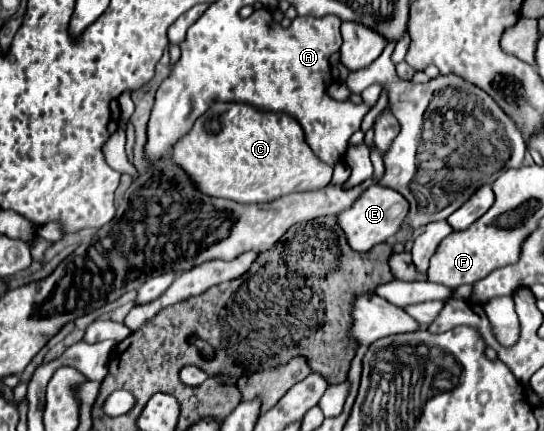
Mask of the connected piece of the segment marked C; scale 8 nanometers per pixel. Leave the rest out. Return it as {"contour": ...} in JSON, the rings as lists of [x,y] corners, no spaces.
{"contour":[[[243,102],[213,104],[201,118],[197,118],[193,128],[175,142],[173,160],[183,170],[191,172],[191,178],[195,180],[195,184],[199,184],[201,192],[237,200],[241,204],[263,204],[273,202],[291,192],[319,190],[327,186],[333,176],[333,168],[319,160],[305,142],[303,128],[295,118],[291,118],[289,114],[261,112],[255,106]]]}

